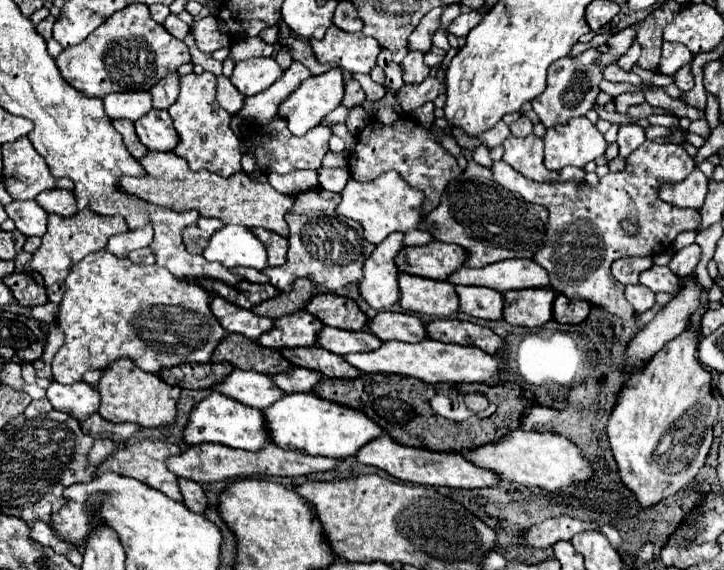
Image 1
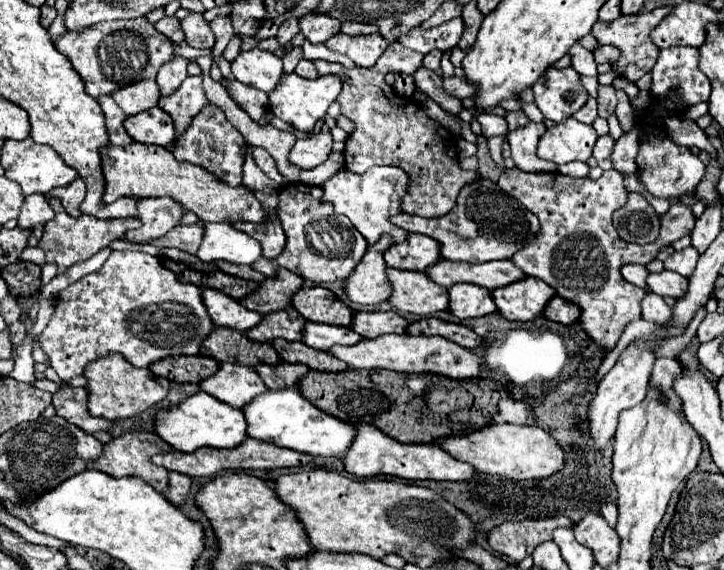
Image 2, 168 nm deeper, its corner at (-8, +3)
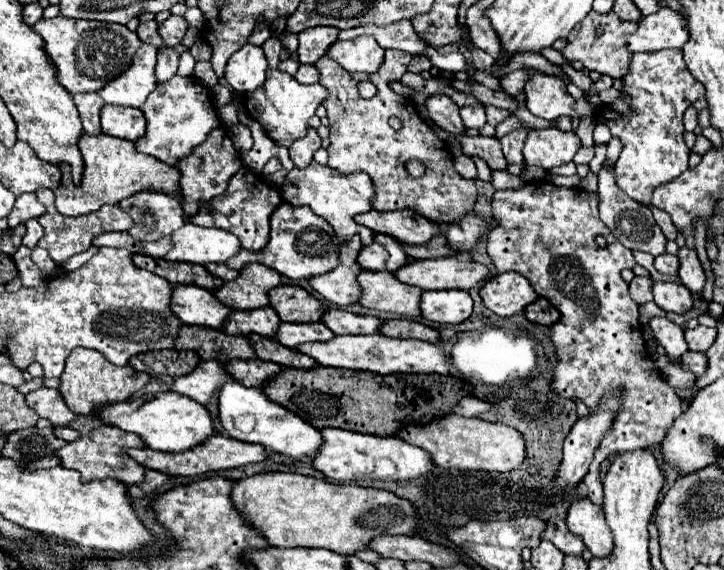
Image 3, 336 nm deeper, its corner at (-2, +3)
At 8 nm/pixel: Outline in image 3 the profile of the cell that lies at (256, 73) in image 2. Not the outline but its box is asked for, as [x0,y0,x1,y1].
[226,43,266,93]

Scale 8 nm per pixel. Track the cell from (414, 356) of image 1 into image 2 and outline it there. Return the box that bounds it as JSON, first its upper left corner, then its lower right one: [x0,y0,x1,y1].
[330,335,484,379]

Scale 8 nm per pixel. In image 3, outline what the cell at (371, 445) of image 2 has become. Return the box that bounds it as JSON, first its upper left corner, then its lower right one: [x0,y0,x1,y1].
[312,429,434,481]

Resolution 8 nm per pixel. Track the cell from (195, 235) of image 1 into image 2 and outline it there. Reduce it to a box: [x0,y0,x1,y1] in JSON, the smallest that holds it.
[154,221,204,253]

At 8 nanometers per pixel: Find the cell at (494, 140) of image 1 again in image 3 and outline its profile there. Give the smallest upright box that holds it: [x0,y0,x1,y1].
[460,105,486,129]

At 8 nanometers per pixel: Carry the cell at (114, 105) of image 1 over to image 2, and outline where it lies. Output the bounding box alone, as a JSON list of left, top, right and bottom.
[112,81,160,115]

